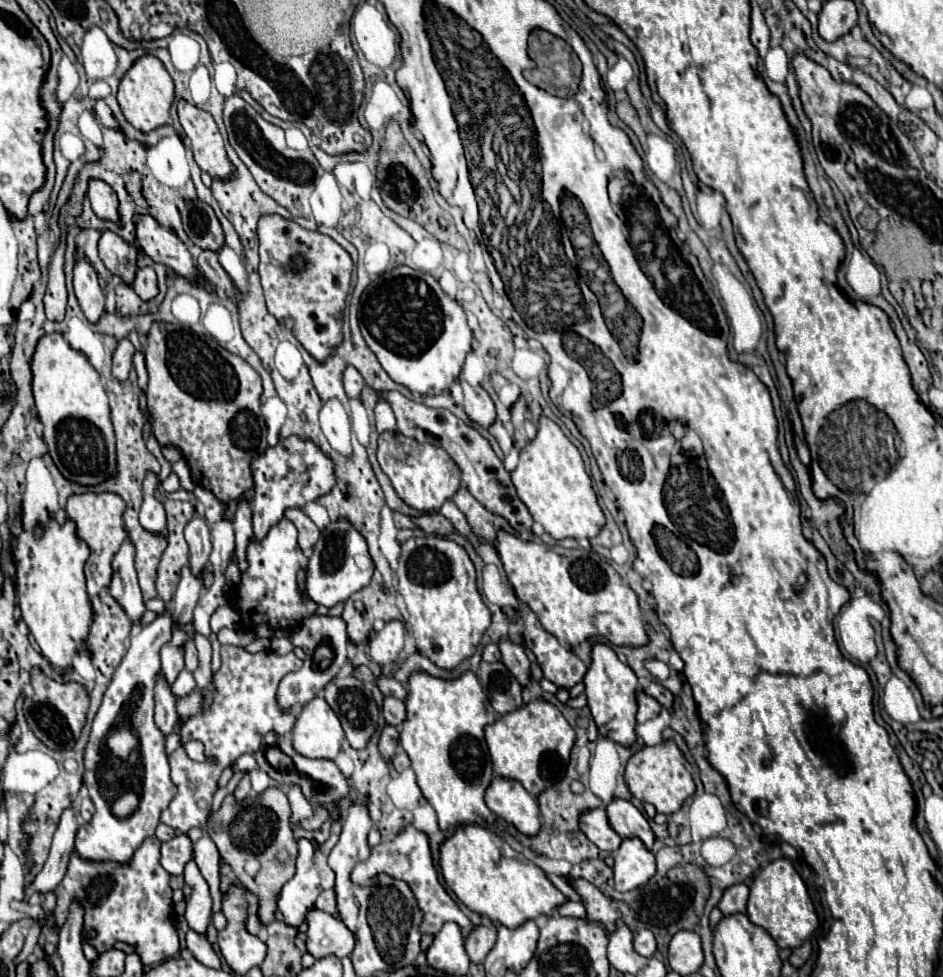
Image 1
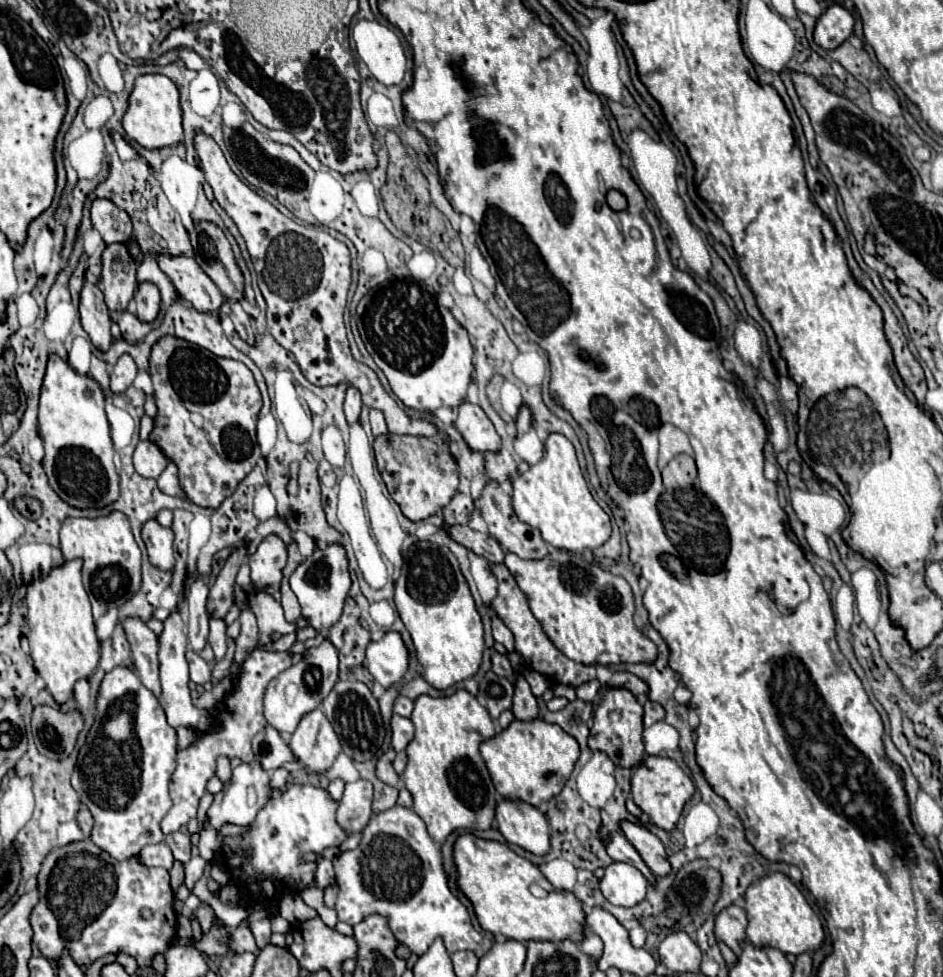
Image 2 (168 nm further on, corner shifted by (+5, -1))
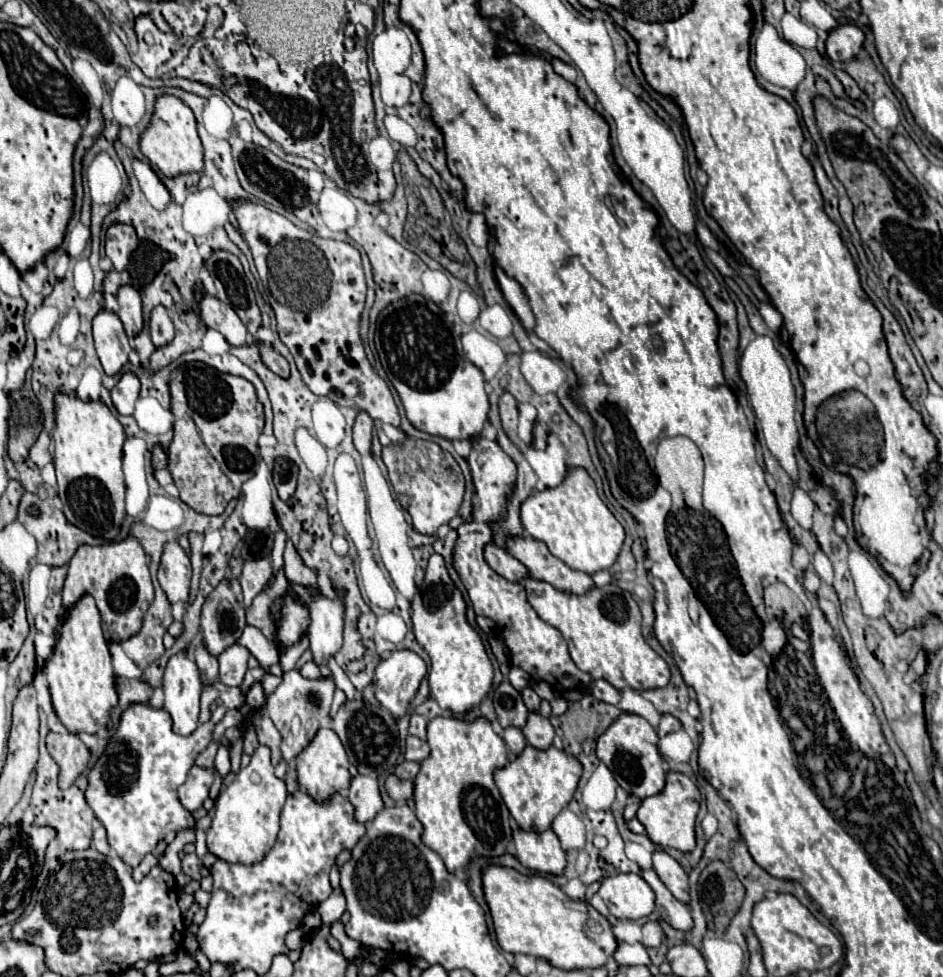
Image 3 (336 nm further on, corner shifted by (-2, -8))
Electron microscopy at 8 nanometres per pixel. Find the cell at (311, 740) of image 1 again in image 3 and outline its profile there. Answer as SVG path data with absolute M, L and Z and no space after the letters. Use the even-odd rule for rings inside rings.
M320 728L316 732L314 740L296 758L296 772L298 772L298 784L304 786L308 790L308 794L316 800L326 800L334 792L348 788L348 784L350 784L348 756L346 756L344 746L334 730Z

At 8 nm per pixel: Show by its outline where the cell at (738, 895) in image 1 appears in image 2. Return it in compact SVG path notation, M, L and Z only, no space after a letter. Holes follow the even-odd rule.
M731 905L717 915L717 921L715 921L717 937L727 947L731 947L735 955L741 955L741 943L747 941L745 929L747 929L747 917L739 905Z

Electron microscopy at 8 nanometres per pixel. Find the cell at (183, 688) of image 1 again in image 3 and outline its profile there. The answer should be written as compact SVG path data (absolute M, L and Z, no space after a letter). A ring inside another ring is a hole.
M178 652L168 660L168 666L164 670L164 708L170 712L174 726L172 730L180 736L190 736L198 726L198 714L200 714L200 670L196 668L196 662L188 658L186 652Z

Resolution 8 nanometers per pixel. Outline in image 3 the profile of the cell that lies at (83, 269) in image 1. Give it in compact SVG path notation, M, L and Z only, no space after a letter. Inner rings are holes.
M100 310L92 320L92 332L94 332L94 346L104 366L104 372L108 376L118 374L120 368L128 362L128 354L132 350L126 332L120 324L120 318L114 312Z

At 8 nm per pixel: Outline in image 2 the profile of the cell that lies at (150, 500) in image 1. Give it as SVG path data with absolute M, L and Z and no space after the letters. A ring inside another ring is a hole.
M147 521L143 525L141 533L143 533L143 541L147 545L151 565L157 565L157 569L173 571L173 565L175 565L173 531L161 527L157 521Z

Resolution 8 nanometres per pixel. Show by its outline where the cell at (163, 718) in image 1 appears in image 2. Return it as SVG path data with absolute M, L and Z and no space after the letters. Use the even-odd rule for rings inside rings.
M135 617L123 621L123 629L127 633L127 641L131 643L135 669L139 673L139 679L147 689L151 689L157 697L161 693L159 685L159 661L157 661L157 637L155 633Z

